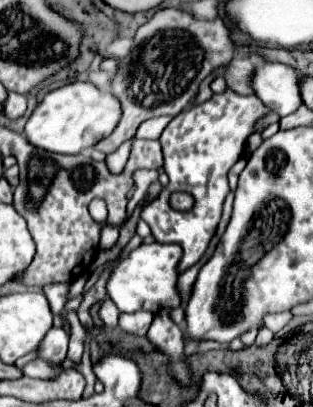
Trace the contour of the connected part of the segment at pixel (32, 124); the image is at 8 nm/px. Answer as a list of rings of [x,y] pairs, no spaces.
[[[73,82],[45,94],[25,126],[25,136],[31,144],[47,152],[79,154],[109,136],[117,128],[121,112],[121,102],[111,92],[101,92],[91,82]]]

